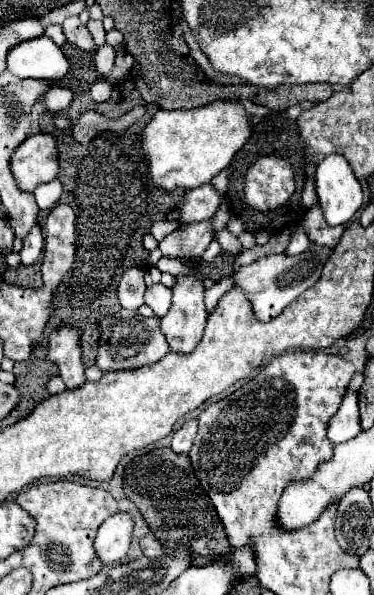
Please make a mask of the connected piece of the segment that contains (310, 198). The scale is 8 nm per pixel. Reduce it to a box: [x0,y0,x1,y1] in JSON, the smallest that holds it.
[302,177,318,209]

